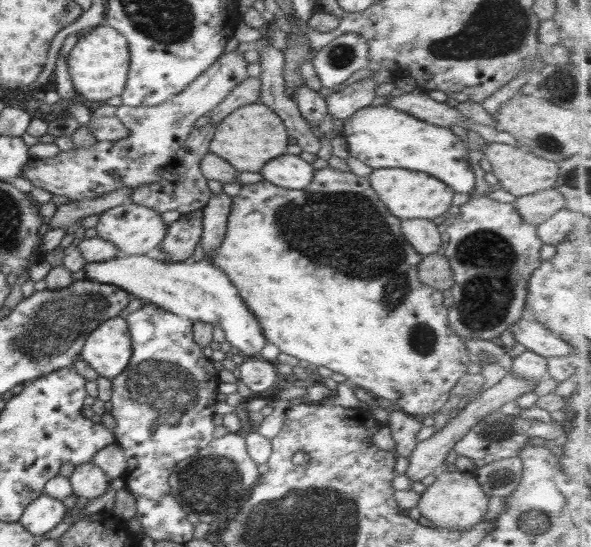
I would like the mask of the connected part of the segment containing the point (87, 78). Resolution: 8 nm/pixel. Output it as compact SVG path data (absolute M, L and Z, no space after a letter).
M106 23L93 29L89 28L86 35L79 35L79 41L67 57L75 92L82 100L89 102L101 102L121 96L128 81L130 59L129 43L119 31L107 26Z

